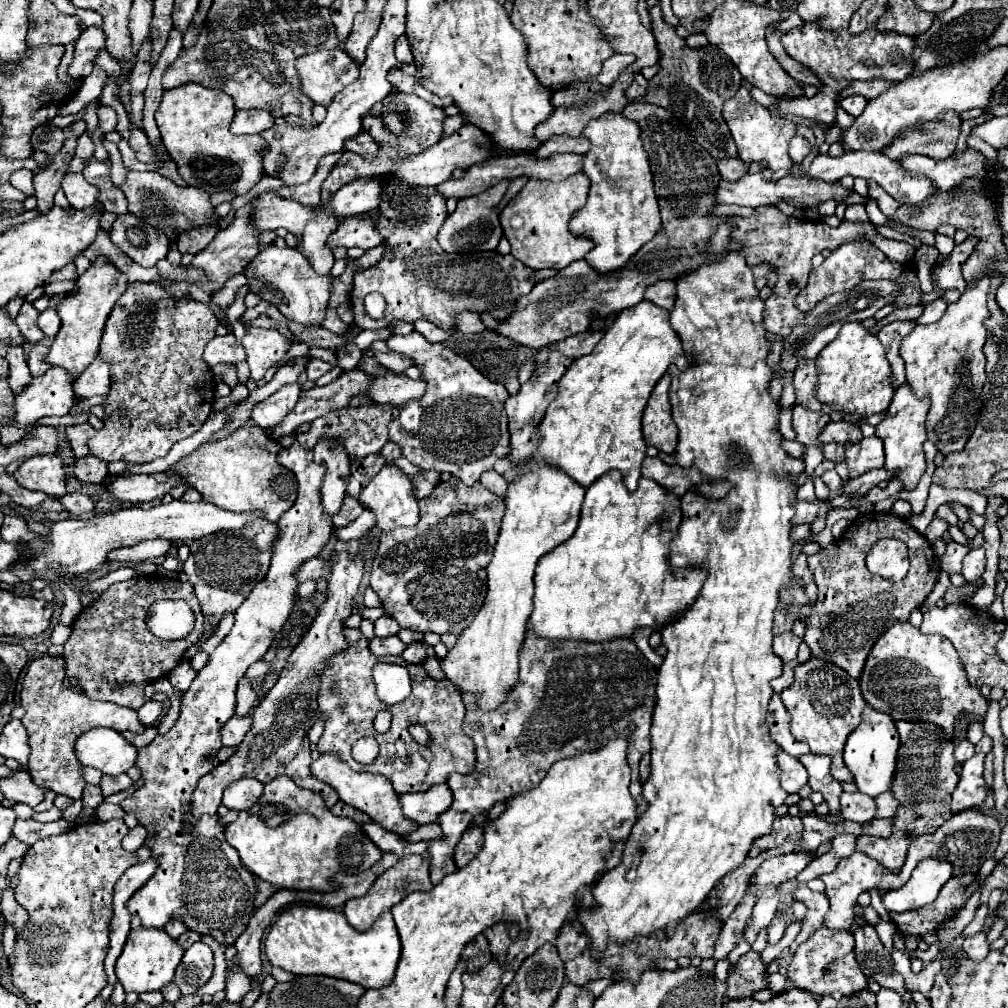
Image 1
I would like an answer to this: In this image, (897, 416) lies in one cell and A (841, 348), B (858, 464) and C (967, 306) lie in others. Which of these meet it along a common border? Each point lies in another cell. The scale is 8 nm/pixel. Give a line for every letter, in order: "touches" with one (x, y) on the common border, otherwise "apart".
A: touches (891, 400)
B: touches (883, 448)
C: touches (928, 406)

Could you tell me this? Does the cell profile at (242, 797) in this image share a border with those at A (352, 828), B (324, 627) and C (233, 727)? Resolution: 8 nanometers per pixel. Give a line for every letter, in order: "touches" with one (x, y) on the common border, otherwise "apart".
A: touches (255, 801)
B: touches (238, 780)
C: apart

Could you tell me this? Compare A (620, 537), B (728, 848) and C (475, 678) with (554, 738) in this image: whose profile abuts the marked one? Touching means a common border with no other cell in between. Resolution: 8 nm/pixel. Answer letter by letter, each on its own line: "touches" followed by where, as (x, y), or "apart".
A: touches (573, 640)
B: touches (653, 711)
C: touches (509, 691)

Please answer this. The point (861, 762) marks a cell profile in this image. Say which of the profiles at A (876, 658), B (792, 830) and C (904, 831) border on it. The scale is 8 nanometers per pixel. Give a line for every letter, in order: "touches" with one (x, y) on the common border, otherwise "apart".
A: touches (881, 711)
B: apart
C: touches (896, 753)

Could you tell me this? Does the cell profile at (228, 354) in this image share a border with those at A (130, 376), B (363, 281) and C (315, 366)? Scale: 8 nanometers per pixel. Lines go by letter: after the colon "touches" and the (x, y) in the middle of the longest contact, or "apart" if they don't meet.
A: touches (203, 353)
B: apart
C: apart

